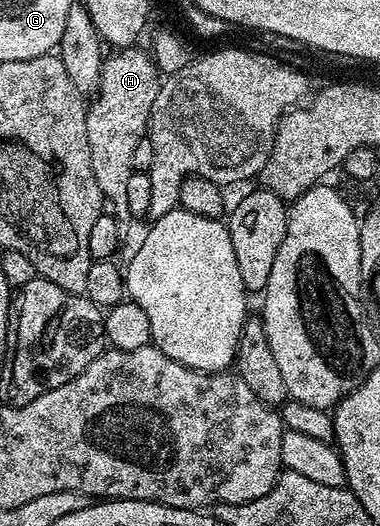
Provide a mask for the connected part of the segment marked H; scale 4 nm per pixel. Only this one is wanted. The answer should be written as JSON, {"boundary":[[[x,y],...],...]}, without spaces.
{"boundary":[[[139,47],[119,49],[103,61],[100,82],[93,100],[87,107],[87,141],[99,192],[115,204],[111,215],[118,229],[117,259],[124,264],[132,261],[142,250],[149,227],[141,224],[127,205],[127,184],[134,174],[133,156],[138,142],[147,135],[149,114],[160,87],[160,74],[153,57]]]}

